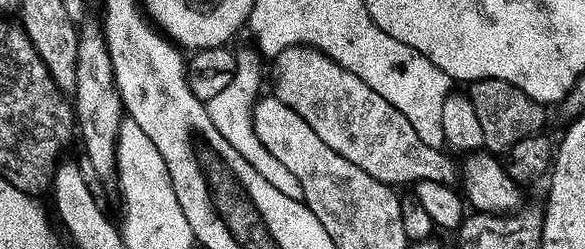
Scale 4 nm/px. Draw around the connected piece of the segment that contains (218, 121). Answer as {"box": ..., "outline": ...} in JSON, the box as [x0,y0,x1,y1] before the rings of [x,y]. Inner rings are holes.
{"box":[207,48,301,198],"outline":[[[250,48],[250,50],[238,49],[236,57],[237,67],[234,68],[227,88],[224,88],[207,104],[211,120],[215,124],[215,128],[219,128],[219,132],[225,137],[227,144],[231,144],[231,148],[237,153],[240,161],[251,164],[251,168],[255,168],[255,172],[259,172],[259,176],[263,176],[263,180],[267,180],[267,184],[271,184],[279,192],[283,192],[283,196],[301,198],[299,180],[295,180],[295,175],[287,168],[287,164],[283,164],[283,160],[279,160],[279,156],[273,154],[272,149],[263,141],[259,130],[257,132],[253,127],[255,107],[259,101],[257,93],[261,90],[262,55],[256,49]]]}

